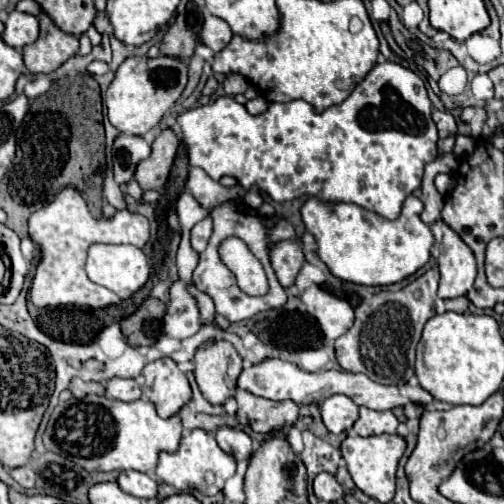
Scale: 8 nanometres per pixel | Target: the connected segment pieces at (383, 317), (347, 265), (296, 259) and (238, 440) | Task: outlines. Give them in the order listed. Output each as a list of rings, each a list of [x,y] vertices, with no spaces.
[[[430,267],[418,279],[400,291],[380,291],[372,299],[362,301],[354,313],[354,325],[336,339],[336,361],[344,371],[364,373],[376,383],[400,385],[414,375],[416,345],[420,341],[426,321],[434,315],[438,299],[438,267]]]
[[[408,195],[402,213],[396,219],[386,219],[386,217],[374,217],[372,221],[366,217],[366,211],[360,205],[354,203],[330,203],[330,201],[320,201],[316,197],[310,197],[304,207],[302,207],[302,221],[306,229],[314,235],[316,245],[318,245],[318,255],[320,259],[328,265],[328,269],[342,281],[350,283],[360,283],[360,285],[390,285],[406,279],[408,275],[416,273],[420,267],[424,267],[430,259],[430,249],[434,245],[434,235],[426,223],[420,219],[422,211],[422,201],[416,195]]]
[[[284,241],[284,243],[274,245],[270,251],[270,259],[282,287],[294,285],[302,265],[306,263],[298,241]]]
[[[222,425],[216,431],[216,441],[224,451],[232,453],[236,461],[248,461],[248,455],[252,455],[252,439],[242,429]]]

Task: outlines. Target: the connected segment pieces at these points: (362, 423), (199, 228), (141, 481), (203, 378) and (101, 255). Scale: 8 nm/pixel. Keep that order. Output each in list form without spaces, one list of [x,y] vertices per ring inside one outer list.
[[[360,407],[360,417],[354,423],[354,431],[362,437],[368,435],[382,435],[382,433],[396,433],[398,419],[392,411],[372,411],[368,407]]]
[[[206,217],[202,221],[198,221],[192,231],[190,231],[190,241],[192,241],[192,247],[194,251],[204,251],[204,247],[208,245],[208,237],[212,235],[212,219]]]
[[[122,471],[118,477],[118,485],[122,491],[140,499],[150,499],[158,491],[158,483],[140,471]]]
[[[210,339],[196,349],[194,377],[202,395],[212,405],[222,405],[236,393],[236,379],[242,371],[242,359],[232,343]]]
[[[94,243],[88,249],[86,259],[86,273],[88,277],[114,291],[120,299],[128,299],[130,293],[136,293],[148,279],[150,279],[150,263],[142,249],[134,245],[108,245],[108,243]]]

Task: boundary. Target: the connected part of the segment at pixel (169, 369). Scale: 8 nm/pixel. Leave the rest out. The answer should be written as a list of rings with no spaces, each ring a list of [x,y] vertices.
[[[168,357],[148,363],[142,375],[146,379],[142,393],[156,405],[158,415],[164,419],[178,413],[180,407],[186,405],[192,397],[186,375]]]

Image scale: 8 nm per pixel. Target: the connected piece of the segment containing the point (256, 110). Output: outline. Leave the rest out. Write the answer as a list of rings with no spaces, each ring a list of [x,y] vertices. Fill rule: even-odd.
[[[256,97],[256,99],[250,99],[248,103],[246,103],[246,111],[250,113],[250,115],[260,115],[260,113],[264,113],[268,109],[268,101],[264,99],[264,97]]]

